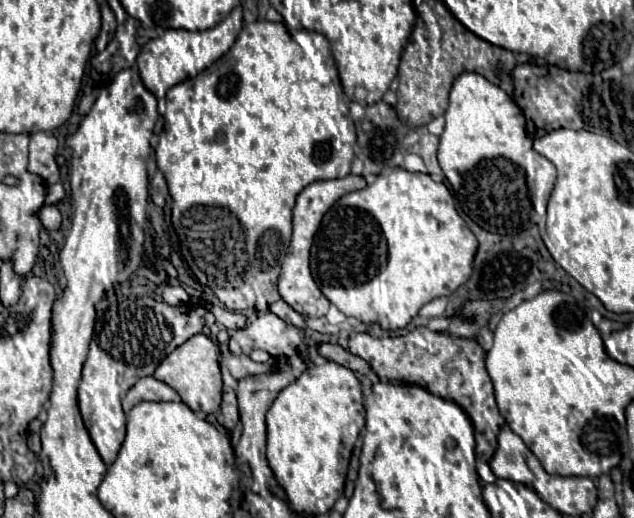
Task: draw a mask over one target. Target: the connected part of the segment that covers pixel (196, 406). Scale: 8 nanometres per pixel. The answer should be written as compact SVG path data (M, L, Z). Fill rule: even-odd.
M199 333L197 337L191 337L181 345L181 349L175 349L165 361L155 369L155 379L167 383L171 389L175 389L185 405L189 405L195 413L215 413L221 405L221 371L217 361L217 347L215 343L205 335Z

